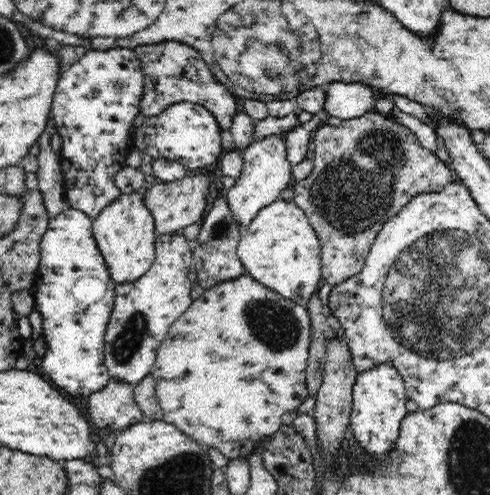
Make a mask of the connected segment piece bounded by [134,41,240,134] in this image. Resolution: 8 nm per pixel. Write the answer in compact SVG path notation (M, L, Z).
M162 42L156 45L134 48L144 73L144 94L140 102L140 113L145 117L160 114L170 105L192 102L203 106L214 116L221 132L230 132L232 117L240 107L240 99L220 82L197 50L180 42Z

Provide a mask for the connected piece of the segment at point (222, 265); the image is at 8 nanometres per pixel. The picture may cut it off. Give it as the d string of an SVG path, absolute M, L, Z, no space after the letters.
M222 187L217 190L212 208L208 210L206 216L202 216L200 224L200 235L195 240L191 240L189 245L193 255L192 269L198 275L197 281L201 288L205 290L219 282L243 276L246 273L245 267L240 261L240 257L237 256L237 247L240 239L242 239L240 232L242 226L238 223L238 219L234 217L230 203L228 203L228 197L226 197L226 191Z

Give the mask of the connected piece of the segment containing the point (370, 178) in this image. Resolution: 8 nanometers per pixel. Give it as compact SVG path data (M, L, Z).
M374 110L345 120L340 126L321 126L314 132L311 144L314 151L312 172L300 181L293 181L291 187L294 201L319 235L322 282L331 287L359 275L385 222L408 204L415 194L440 190L446 183L456 180L447 163L422 146L408 127L398 124L389 114Z

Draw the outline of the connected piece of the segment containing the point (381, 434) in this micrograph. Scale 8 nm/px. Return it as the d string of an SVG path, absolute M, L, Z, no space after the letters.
M378 363L370 370L359 372L353 386L351 423L355 438L368 454L386 454L396 442L400 423L406 413L407 400L404 380L392 363Z

